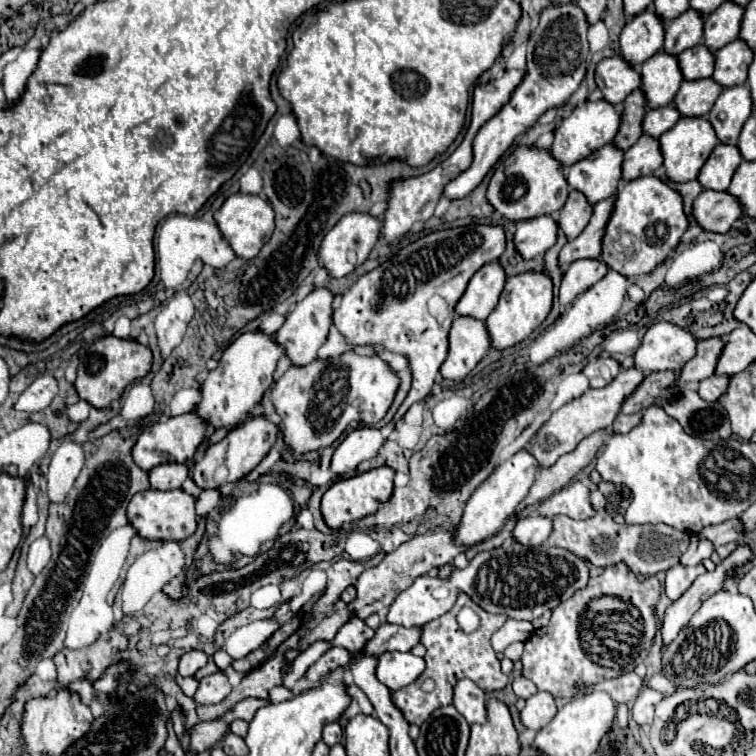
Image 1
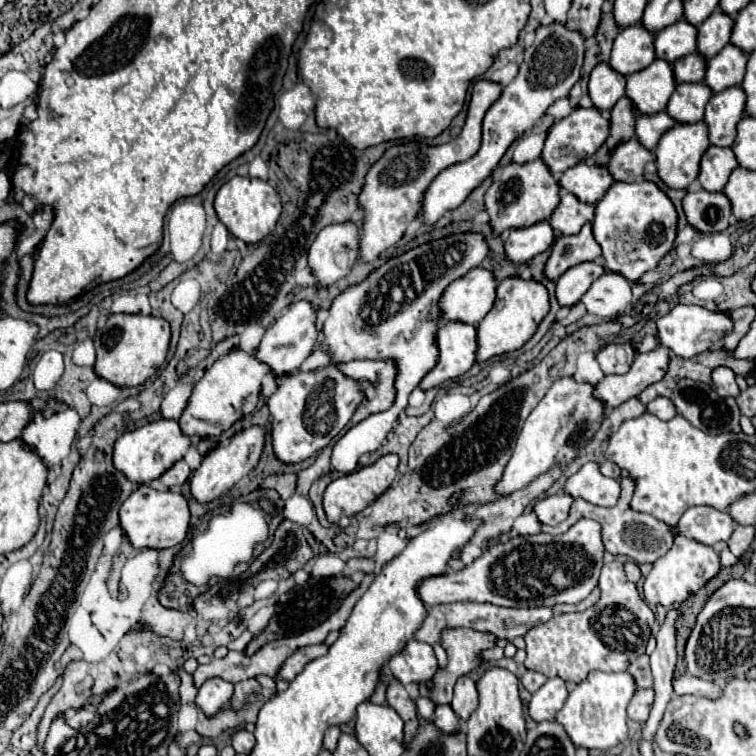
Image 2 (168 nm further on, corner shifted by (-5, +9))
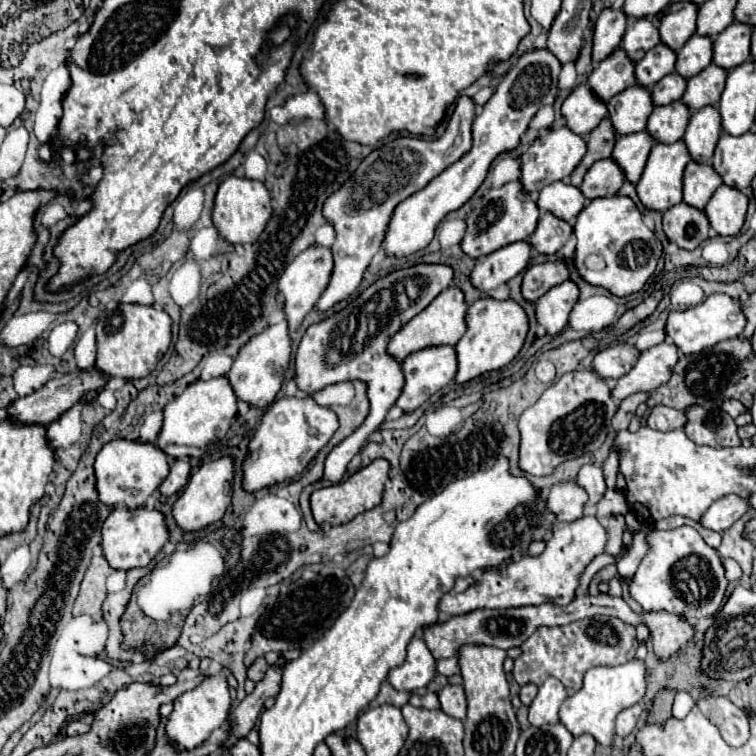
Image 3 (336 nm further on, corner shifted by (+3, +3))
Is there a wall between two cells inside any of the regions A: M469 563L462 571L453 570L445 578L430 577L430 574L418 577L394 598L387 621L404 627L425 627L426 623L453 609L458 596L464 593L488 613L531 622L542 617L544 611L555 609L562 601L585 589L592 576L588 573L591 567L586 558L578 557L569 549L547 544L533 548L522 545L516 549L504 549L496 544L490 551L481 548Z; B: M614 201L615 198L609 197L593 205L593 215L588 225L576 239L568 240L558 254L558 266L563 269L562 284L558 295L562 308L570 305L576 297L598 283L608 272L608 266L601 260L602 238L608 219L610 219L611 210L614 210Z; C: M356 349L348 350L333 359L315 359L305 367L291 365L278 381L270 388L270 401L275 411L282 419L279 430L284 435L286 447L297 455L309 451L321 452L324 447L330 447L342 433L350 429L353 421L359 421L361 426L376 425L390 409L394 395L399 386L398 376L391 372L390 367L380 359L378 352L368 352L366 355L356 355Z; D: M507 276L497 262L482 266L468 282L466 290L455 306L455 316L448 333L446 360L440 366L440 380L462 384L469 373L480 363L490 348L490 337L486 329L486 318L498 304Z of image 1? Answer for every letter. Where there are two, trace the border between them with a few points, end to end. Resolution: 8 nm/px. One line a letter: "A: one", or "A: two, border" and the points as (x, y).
A: one
B: two, border (600, 259), (574, 260), (563, 269)
C: one
D: two, border (455, 314), (471, 316), (484, 321)

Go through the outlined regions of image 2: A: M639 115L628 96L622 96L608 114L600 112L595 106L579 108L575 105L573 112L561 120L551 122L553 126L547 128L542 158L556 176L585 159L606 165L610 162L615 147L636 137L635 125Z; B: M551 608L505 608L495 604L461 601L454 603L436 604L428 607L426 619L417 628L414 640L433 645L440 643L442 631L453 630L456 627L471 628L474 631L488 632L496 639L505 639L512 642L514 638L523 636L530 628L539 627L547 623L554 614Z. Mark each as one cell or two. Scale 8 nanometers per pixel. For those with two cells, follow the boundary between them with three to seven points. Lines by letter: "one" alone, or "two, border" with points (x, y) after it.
A: two, border (608, 113), (607, 136), (596, 150), (592, 157), (593, 159)
B: one

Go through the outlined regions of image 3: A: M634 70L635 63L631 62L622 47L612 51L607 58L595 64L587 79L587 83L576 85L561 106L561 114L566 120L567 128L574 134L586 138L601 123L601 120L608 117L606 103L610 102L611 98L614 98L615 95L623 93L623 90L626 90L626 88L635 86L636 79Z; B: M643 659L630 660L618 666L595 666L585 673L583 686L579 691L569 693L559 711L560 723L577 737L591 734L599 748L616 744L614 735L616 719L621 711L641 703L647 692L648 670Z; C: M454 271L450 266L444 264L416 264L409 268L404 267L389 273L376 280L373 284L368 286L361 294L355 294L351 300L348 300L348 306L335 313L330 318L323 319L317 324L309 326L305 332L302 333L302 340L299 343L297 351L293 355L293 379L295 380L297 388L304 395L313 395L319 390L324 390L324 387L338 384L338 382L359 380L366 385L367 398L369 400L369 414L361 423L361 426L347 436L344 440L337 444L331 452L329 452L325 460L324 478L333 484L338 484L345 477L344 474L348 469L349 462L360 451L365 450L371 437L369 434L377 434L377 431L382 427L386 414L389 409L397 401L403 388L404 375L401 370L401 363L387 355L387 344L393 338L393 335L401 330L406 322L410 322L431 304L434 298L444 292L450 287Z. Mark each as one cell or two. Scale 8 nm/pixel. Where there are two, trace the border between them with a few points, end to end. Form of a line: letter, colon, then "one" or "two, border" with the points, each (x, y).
A: two, border (587, 83), (586, 85), (590, 91), (605, 103)
B: one
C: one

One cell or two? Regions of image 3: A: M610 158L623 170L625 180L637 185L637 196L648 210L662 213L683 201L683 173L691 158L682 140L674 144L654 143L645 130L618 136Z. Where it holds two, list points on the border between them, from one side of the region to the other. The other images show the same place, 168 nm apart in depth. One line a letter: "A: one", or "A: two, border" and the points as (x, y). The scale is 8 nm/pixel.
A: two, border (654, 143), (650, 147), (644, 167), (640, 173), (640, 178), (636, 183)

